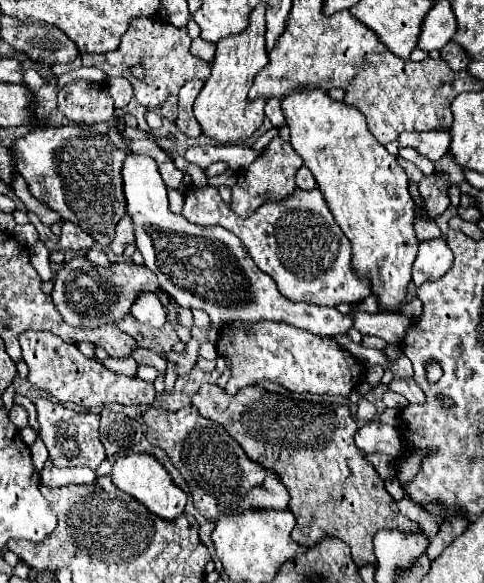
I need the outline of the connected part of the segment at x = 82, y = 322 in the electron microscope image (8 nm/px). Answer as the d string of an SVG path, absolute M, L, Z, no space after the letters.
M75 255L69 263L65 263L63 269L55 275L53 283L55 287L51 297L57 311L63 315L65 323L83 329L91 329L103 323L117 323L129 313L131 301L135 301L135 293L139 293L139 289L159 289L155 273L151 273L151 269L147 269L145 265L133 265L129 261L123 261L111 265L111 269L103 269L83 255Z

